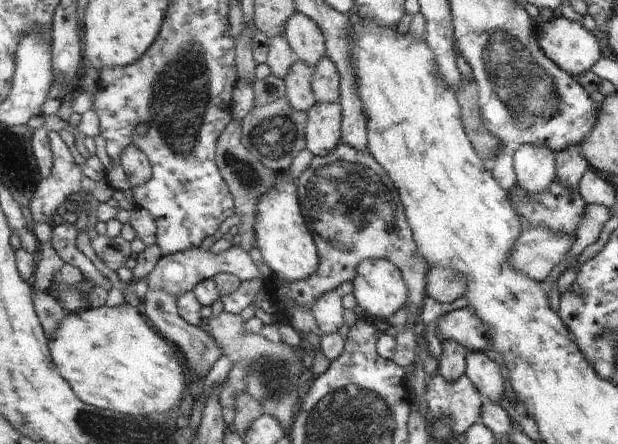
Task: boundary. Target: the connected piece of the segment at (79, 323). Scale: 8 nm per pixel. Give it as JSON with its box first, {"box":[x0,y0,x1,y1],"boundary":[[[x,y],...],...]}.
{"box":[47,303,191,417],"boundary":[[[130,303],[68,314],[54,333],[47,334],[47,342],[54,365],[78,397],[103,410],[132,417],[176,411],[182,391],[186,393],[191,384],[188,373],[182,375],[178,348],[164,341],[152,324],[148,327],[146,317]]]}

